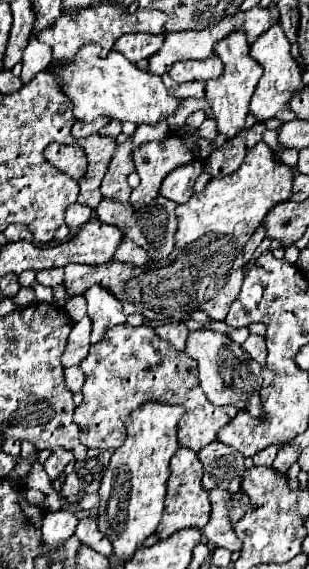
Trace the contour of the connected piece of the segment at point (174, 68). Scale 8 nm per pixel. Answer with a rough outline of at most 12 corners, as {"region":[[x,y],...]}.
{"region":[[217,55],[201,61],[173,63],[169,75],[177,83],[219,77],[223,63]]}

